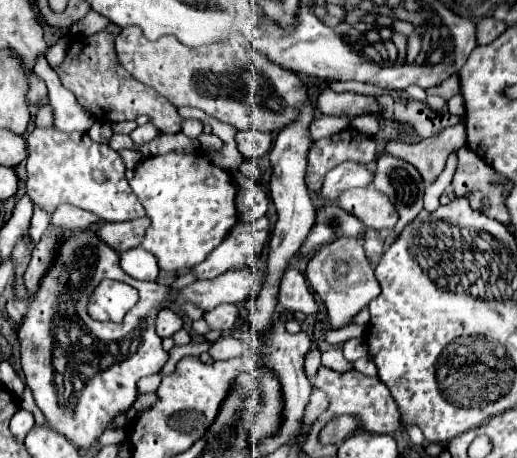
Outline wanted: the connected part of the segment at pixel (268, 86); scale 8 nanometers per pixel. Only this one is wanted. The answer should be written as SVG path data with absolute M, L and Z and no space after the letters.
M125 27L115 39L117 55L121 65L135 75L141 83L151 85L157 93L165 95L175 107L189 105L205 111L207 115L233 125L235 129L257 129L257 131L279 131L291 123L297 115L295 103L305 99L305 89L299 87L299 79L267 59L265 53L253 49L253 45L243 35L233 35L219 45L205 47L185 47L177 37L163 35L157 41L149 41L139 27Z

